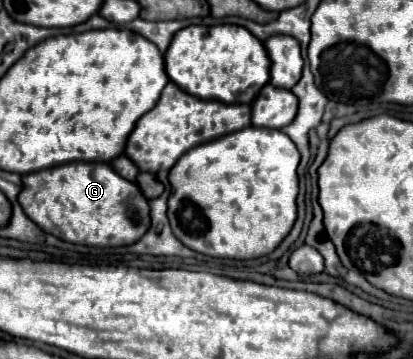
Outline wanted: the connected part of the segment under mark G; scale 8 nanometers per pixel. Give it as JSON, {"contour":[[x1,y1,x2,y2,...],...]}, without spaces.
{"contour":[[74,161,22,175,18,201,24,213,40,229,80,245,130,245,150,227,148,201,140,193,138,185,122,179,108,163]]}

